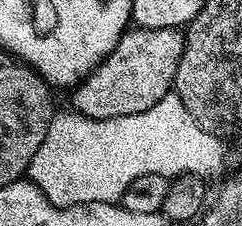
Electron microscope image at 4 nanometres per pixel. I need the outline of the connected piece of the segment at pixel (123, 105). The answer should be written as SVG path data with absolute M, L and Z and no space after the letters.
M133 28L119 40L108 58L72 91L72 109L78 114L107 120L147 112L173 90L175 72L183 56L185 36L180 29Z

